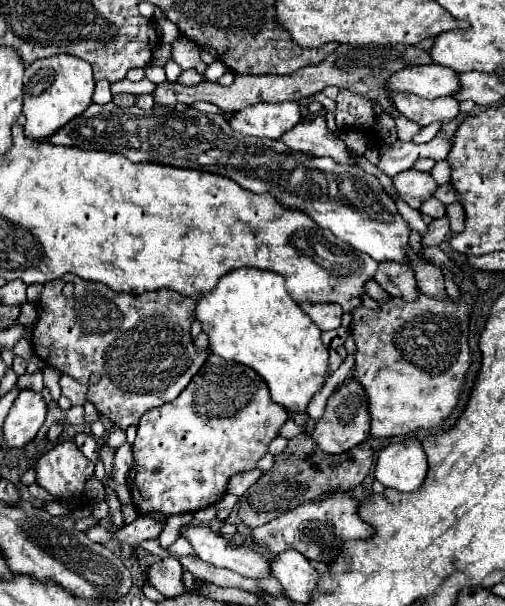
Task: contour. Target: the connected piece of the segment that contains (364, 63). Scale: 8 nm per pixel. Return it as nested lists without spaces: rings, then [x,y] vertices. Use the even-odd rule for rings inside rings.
[[[339,45],[327,59],[317,65],[307,65],[293,75],[235,75],[235,81],[229,87],[219,83],[201,81],[191,87],[183,87],[179,83],[165,81],[158,84],[153,92],[154,101],[164,106],[174,107],[178,103],[193,105],[195,101],[207,101],[217,105],[221,111],[241,111],[245,107],[253,107],[255,103],[283,103],[283,101],[299,101],[309,97],[317,91],[323,91],[329,85],[349,89],[355,95],[363,95],[375,99],[377,103],[383,101],[383,85],[385,75],[405,69],[409,65],[427,65],[431,57],[427,51],[421,51],[413,45],[369,45],[369,47],[353,47],[353,45]]]

